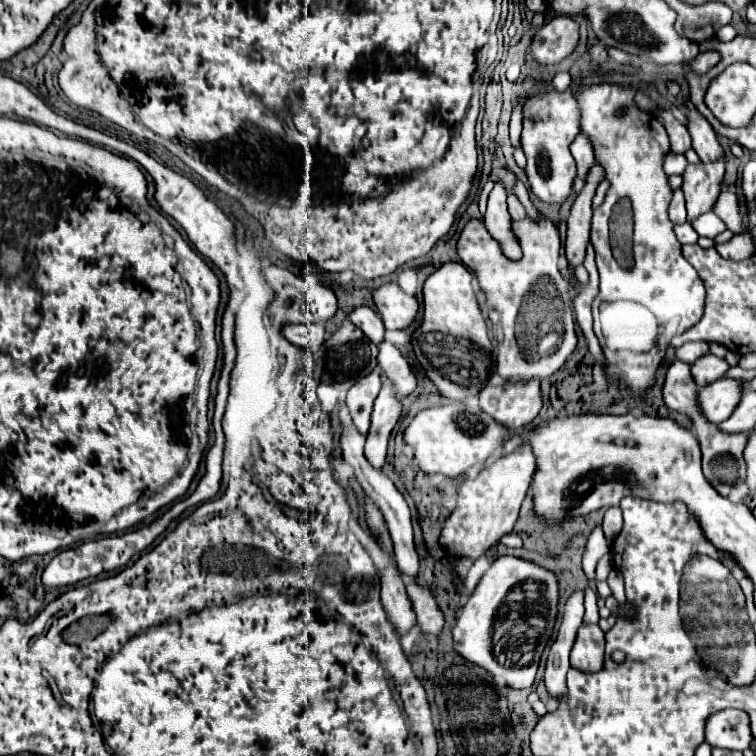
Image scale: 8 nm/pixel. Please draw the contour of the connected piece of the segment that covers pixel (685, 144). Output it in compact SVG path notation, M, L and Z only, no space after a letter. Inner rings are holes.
M661 109L657 116L661 119L663 127L667 129L673 153L685 153L687 149L691 149L691 137L687 135L685 125L681 125L668 110Z

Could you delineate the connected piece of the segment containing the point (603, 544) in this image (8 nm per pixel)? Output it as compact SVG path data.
M593 527L591 535L589 535L589 541L587 541L587 547L585 547L585 555L583 555L583 571L589 579L589 585L595 589L595 563L597 559L601 559L609 549L607 549L607 539L601 531L601 527Z

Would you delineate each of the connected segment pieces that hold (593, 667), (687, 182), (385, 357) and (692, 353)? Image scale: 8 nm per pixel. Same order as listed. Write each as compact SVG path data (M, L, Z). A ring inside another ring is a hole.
M583 623L571 649L571 667L585 673L595 673L603 669L603 649L605 637L599 625Z
M717 159L713 163L689 165L681 177L681 189L687 201L687 221L691 221L691 217L697 217L699 213L711 211L723 181L723 161Z
M383 341L379 345L379 369L383 371L383 379L391 381L399 395L409 395L417 389L417 379L407 359L389 341Z
M685 343L683 347L679 347L677 351L675 351L675 355L679 357L679 359L683 359L683 361L687 361L689 365L697 359L697 357L701 357L701 355L705 355L705 353L709 353L709 345L707 343Z

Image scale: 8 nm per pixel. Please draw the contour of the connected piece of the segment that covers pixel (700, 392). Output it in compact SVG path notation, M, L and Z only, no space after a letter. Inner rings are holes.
M725 377L697 389L699 411L709 423L725 421L739 403L739 397L739 381Z

